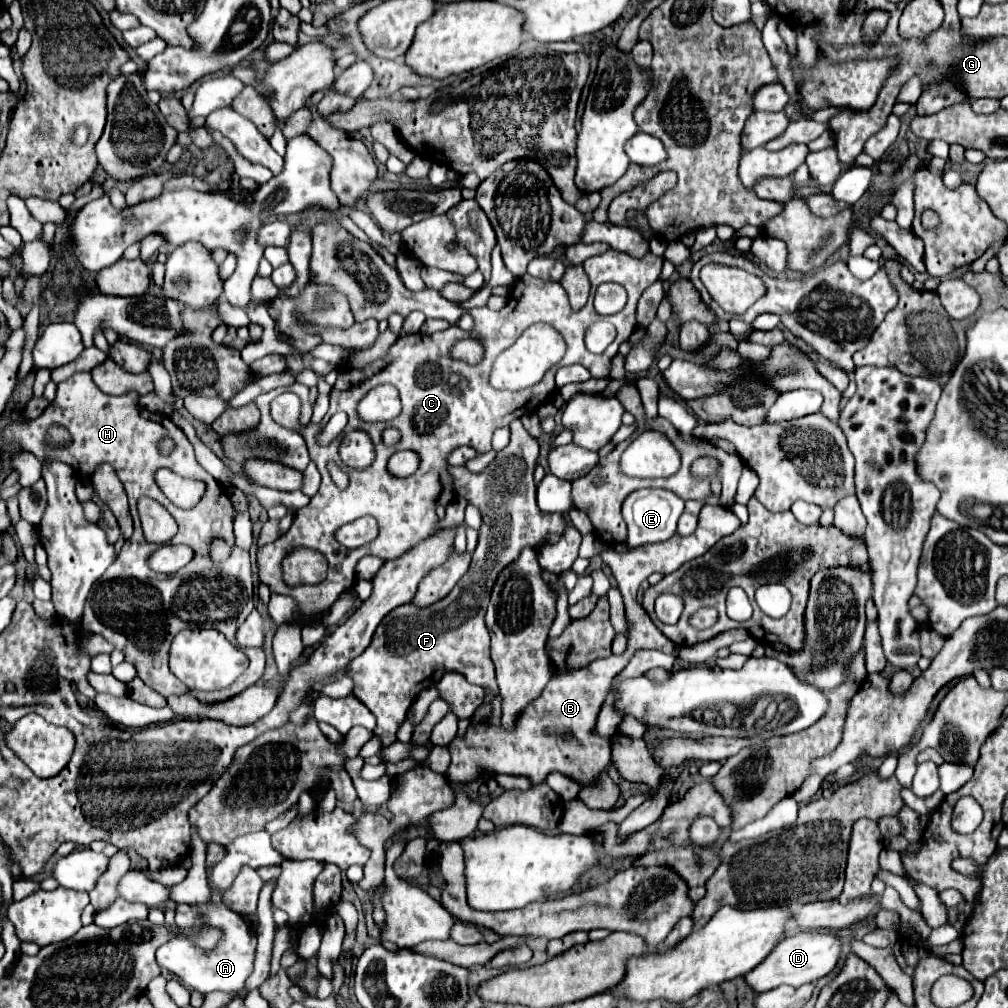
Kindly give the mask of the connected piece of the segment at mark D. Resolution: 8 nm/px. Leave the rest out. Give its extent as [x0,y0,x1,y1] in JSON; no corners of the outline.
[744,932,842,994]

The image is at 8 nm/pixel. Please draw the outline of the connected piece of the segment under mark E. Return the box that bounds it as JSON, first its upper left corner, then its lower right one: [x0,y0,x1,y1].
[622,490,684,548]

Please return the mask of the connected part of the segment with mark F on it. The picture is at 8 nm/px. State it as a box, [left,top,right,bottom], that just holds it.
[348,420,568,748]

